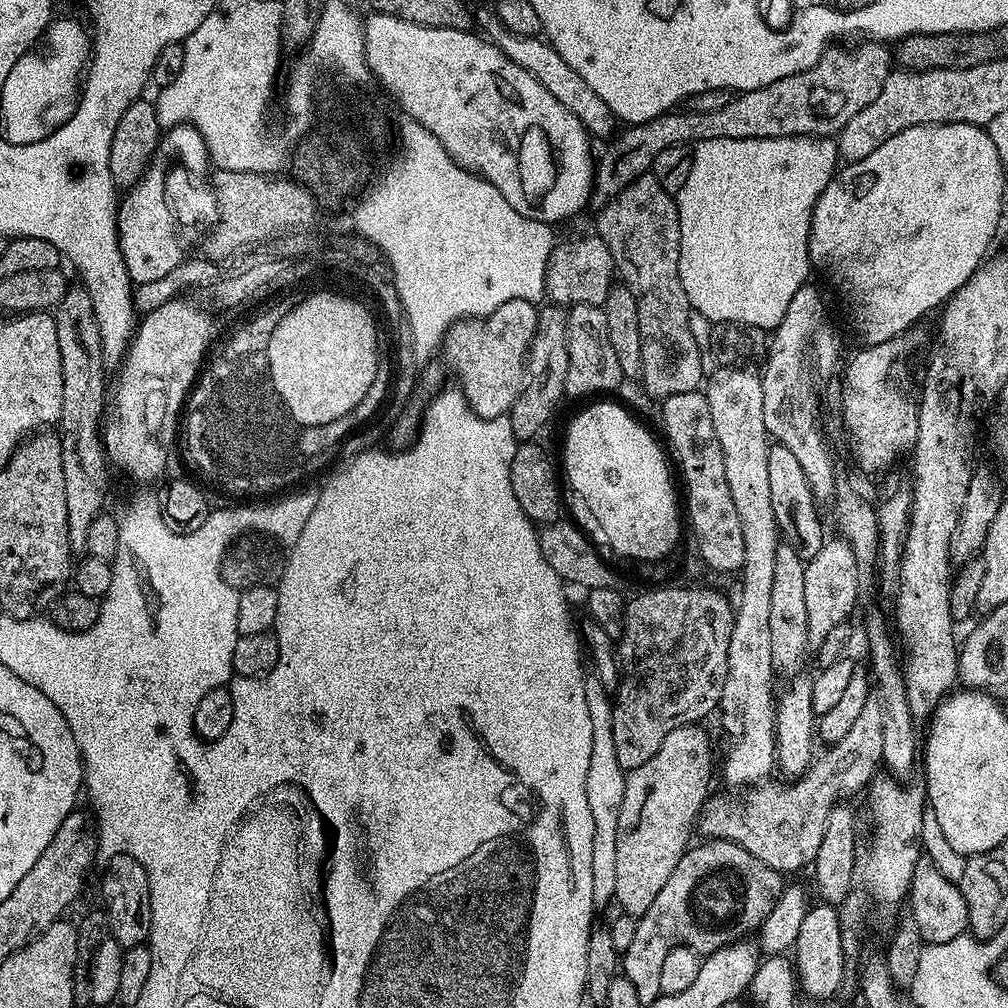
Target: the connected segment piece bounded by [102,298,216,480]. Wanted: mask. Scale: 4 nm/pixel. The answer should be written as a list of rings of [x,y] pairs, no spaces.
[[[177,298],[166,302],[165,305],[159,306],[159,308],[150,310],[143,313],[142,319],[137,323],[136,330],[132,334],[132,341],[128,344],[128,350],[124,354],[124,359],[120,361],[118,365],[118,371],[120,373],[116,376],[116,389],[111,389],[110,403],[106,408],[106,415],[102,420],[102,441],[104,443],[104,454],[107,463],[111,465],[113,469],[116,468],[120,472],[125,472],[128,476],[133,476],[136,480],[152,480],[155,476],[160,476],[164,472],[164,463],[167,462],[168,456],[164,453],[164,444],[160,441],[160,427],[164,424],[164,419],[168,416],[168,411],[171,410],[172,404],[168,400],[180,400],[183,401],[187,397],[188,393],[192,391],[192,385],[196,383],[201,371],[202,365],[205,363],[206,357],[209,355],[210,349],[213,347],[214,339],[212,335],[215,334],[216,328],[212,325],[212,316],[204,308],[199,308],[196,304],[191,304],[190,301],[184,300],[186,298]]]

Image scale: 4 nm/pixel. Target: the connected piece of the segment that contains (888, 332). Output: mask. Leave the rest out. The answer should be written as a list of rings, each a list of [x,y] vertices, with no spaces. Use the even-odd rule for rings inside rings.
[[[923,124],[910,126],[892,138],[887,138],[872,154],[852,163],[845,163],[833,176],[832,181],[822,190],[812,211],[810,238],[808,239],[808,258],[813,269],[816,268],[840,291],[842,299],[848,303],[852,324],[860,335],[860,344],[867,346],[892,340],[905,335],[911,324],[916,324],[927,312],[941,307],[975,274],[989,255],[988,247],[996,236],[1000,215],[1004,212],[1004,172],[1006,166],[998,158],[991,131],[979,124]]]

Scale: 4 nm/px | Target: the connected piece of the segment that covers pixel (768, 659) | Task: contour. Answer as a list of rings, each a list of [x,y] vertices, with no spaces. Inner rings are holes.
[[[723,365],[711,371],[707,377],[704,393],[707,401],[710,402],[711,418],[713,419],[714,434],[718,438],[720,447],[722,447],[722,460],[725,467],[726,484],[730,489],[730,496],[734,498],[734,506],[738,510],[738,522],[742,522],[742,538],[744,539],[744,566],[740,580],[740,605],[737,603],[734,608],[734,619],[732,622],[732,633],[730,634],[730,650],[728,651],[728,677],[722,690],[719,711],[724,712],[724,728],[728,731],[728,753],[724,756],[724,780],[728,784],[744,784],[743,786],[756,786],[761,783],[776,768],[776,700],[774,692],[772,696],[772,676],[774,669],[772,666],[772,655],[770,654],[770,589],[774,586],[774,558],[782,546],[782,537],[780,529],[776,526],[774,518],[774,506],[770,506],[770,480],[767,477],[767,459],[769,457],[768,449],[770,447],[770,437],[765,430],[765,412],[762,410],[762,378],[756,371],[744,368],[746,366]]]

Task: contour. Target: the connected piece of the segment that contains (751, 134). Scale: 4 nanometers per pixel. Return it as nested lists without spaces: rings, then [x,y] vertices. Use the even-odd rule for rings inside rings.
[[[860,42],[853,52],[847,52],[844,48],[836,48],[837,46],[829,47],[828,51],[824,53],[823,58],[819,60],[814,66],[810,66],[806,70],[802,70],[798,74],[790,74],[786,78],[782,78],[778,82],[770,82],[770,86],[762,86],[758,90],[750,90],[749,92],[740,92],[733,95],[732,100],[727,102],[726,106],[720,110],[713,110],[698,112],[695,110],[688,110],[688,112],[680,112],[684,110],[673,110],[671,112],[663,112],[658,118],[650,118],[650,122],[642,122],[641,124],[633,124],[625,127],[615,138],[607,141],[608,149],[604,153],[597,155],[594,160],[594,196],[595,199],[600,199],[600,202],[607,202],[614,199],[620,191],[626,186],[630,186],[634,183],[639,176],[645,175],[651,169],[654,158],[658,154],[662,154],[662,150],[666,150],[666,146],[678,146],[679,144],[686,144],[689,146],[695,146],[701,144],[703,140],[709,140],[710,138],[782,138],[783,136],[818,136],[821,138],[835,137],[848,122],[850,118],[853,118],[854,114],[858,114],[860,110],[865,109],[866,106],[873,102],[874,98],[878,96],[882,91],[883,83],[886,82],[887,76],[894,71],[894,56],[890,51],[888,53],[889,45],[884,42]]]

